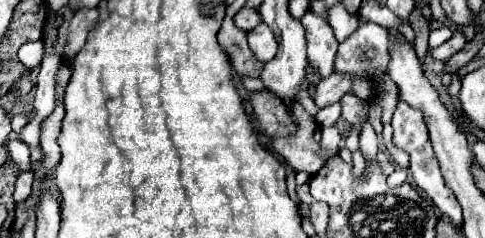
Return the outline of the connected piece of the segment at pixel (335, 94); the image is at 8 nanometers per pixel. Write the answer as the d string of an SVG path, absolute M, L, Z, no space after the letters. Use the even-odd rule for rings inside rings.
M333 72L329 78L321 80L315 88L315 104L317 108L325 108L333 102L339 102L343 94L351 90L351 78L349 74L337 74Z

